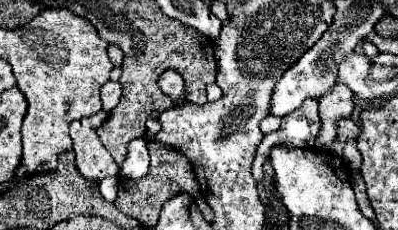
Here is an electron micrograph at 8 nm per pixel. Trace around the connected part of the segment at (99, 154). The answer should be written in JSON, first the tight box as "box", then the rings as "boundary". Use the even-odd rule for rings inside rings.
{"box":[71,111,119,181],"boundary":[[[99,111],[91,117],[85,117],[81,121],[73,121],[71,125],[71,139],[73,139],[73,151],[77,157],[77,169],[83,177],[101,181],[105,177],[117,177],[119,167],[109,157],[109,151],[101,145],[97,129],[103,125],[103,121],[109,117],[109,111]]]}

